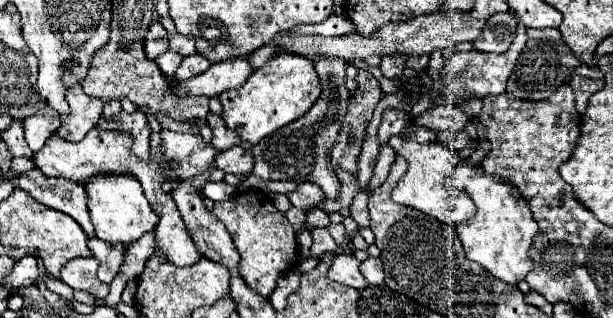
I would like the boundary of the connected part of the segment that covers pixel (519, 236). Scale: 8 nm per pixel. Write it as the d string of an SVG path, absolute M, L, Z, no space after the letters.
M462 161L458 169L446 179L450 189L466 191L476 203L476 217L470 223L458 225L458 235L462 239L466 257L470 261L480 263L486 271L490 271L496 279L518 285L526 279L526 273L534 267L530 259L530 249L534 245L534 237L538 235L538 225L532 219L528 203L520 197L518 189L506 183L496 175L488 175L480 165L470 165Z

